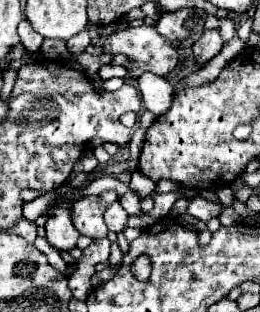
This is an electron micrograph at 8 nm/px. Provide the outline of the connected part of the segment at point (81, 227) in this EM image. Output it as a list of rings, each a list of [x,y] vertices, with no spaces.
[[[103,192],[103,196],[81,196],[73,204],[73,224],[79,234],[89,236],[91,240],[99,240],[107,236],[107,226],[103,222],[103,214],[109,204],[119,200],[117,192]]]

